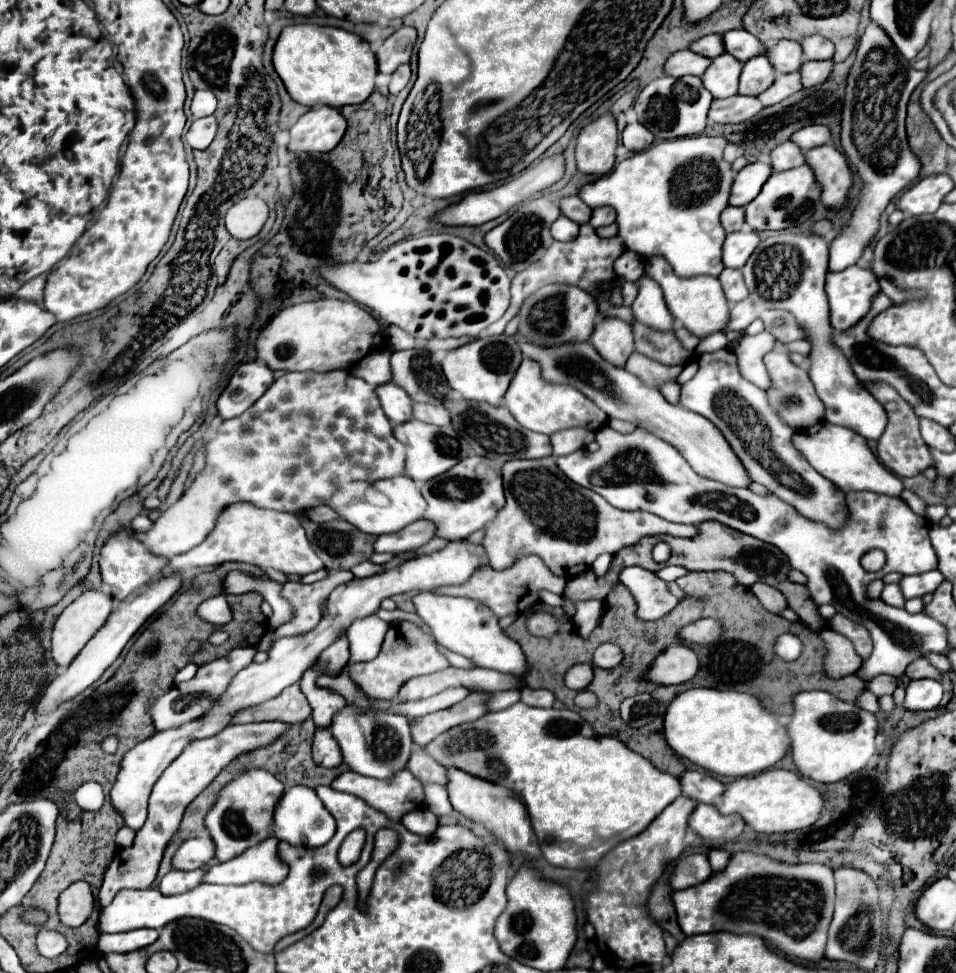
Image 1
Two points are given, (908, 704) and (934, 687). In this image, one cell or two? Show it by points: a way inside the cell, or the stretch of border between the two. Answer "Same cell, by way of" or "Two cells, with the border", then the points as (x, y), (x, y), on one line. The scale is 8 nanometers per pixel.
Same cell, by way of (927, 703)

